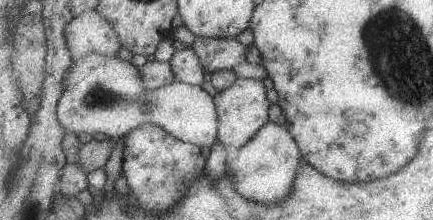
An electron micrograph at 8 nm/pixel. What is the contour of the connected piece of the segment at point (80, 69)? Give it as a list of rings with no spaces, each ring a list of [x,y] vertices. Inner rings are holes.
[[[96,53],[74,62],[72,70],[66,74],[64,92],[58,105],[60,124],[75,134],[102,132],[116,140],[132,134],[142,125],[153,124],[169,130],[178,140],[212,150],[219,141],[219,114],[215,97],[210,96],[201,85],[176,80],[156,90],[148,90],[138,69],[130,60]]]

